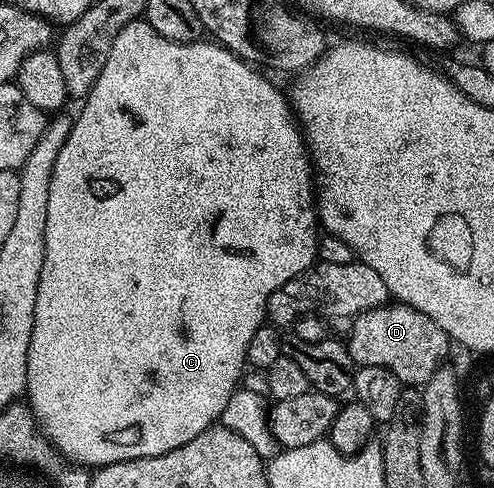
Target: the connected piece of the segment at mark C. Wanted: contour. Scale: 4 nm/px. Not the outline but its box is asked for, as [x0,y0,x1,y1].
[25,18,321,470]

